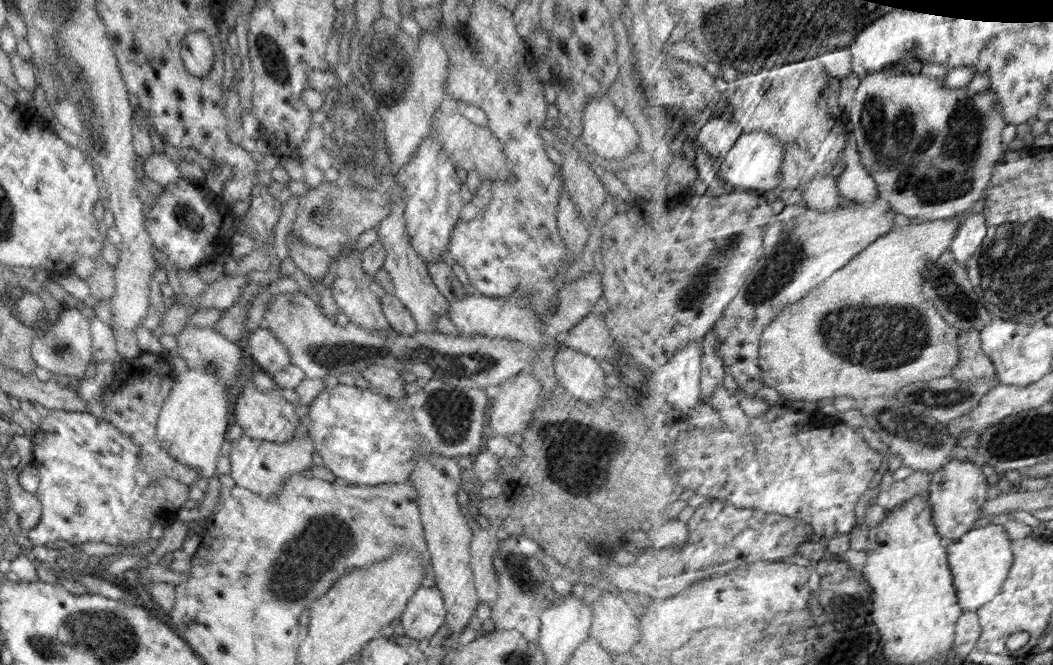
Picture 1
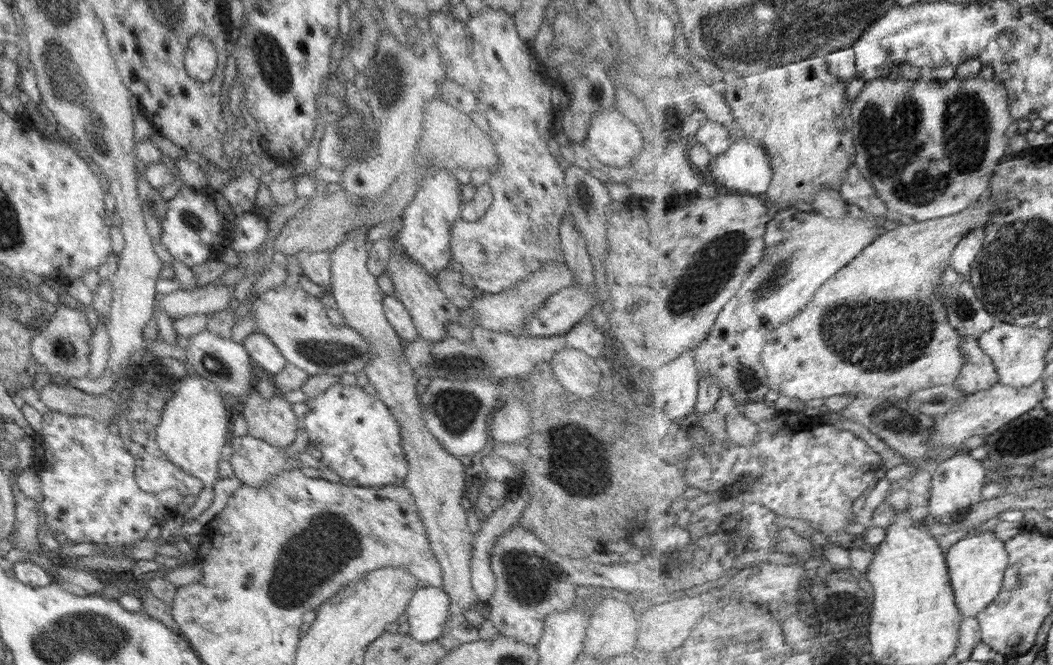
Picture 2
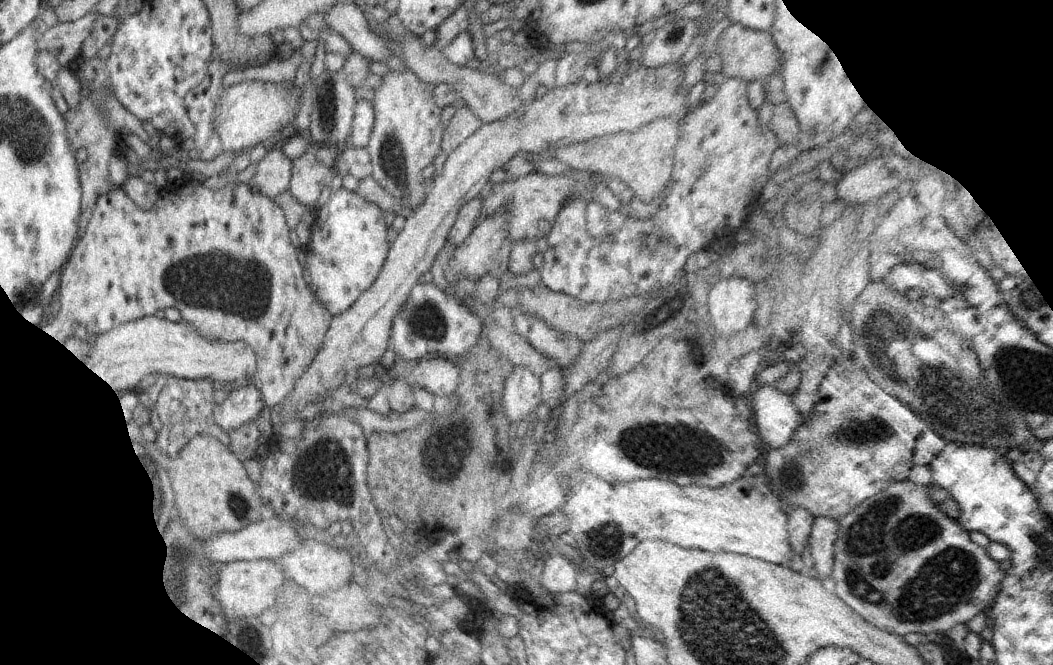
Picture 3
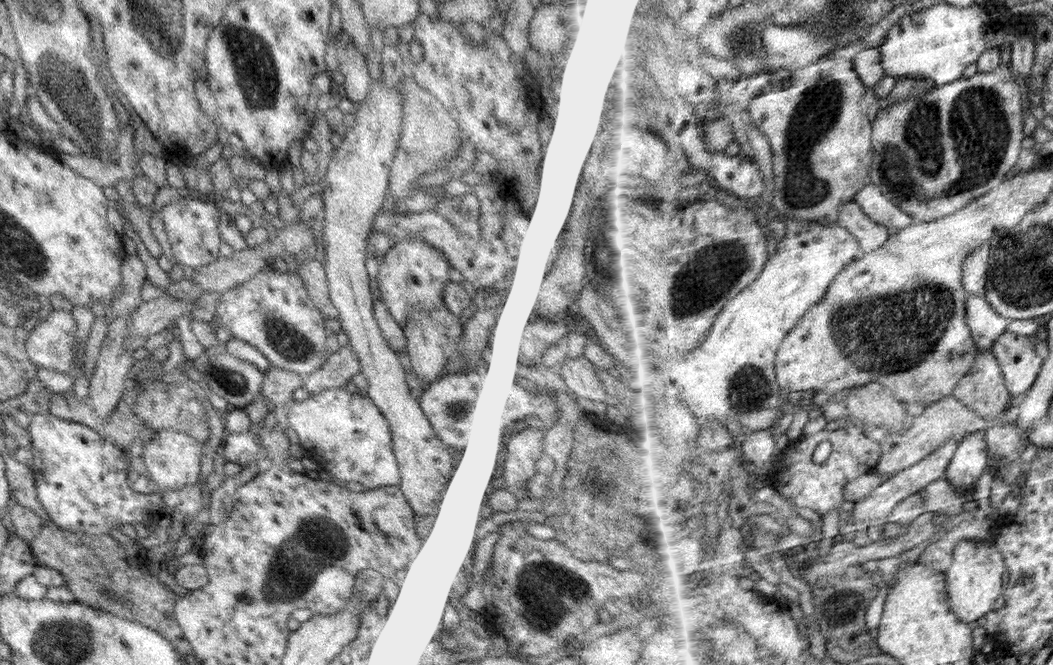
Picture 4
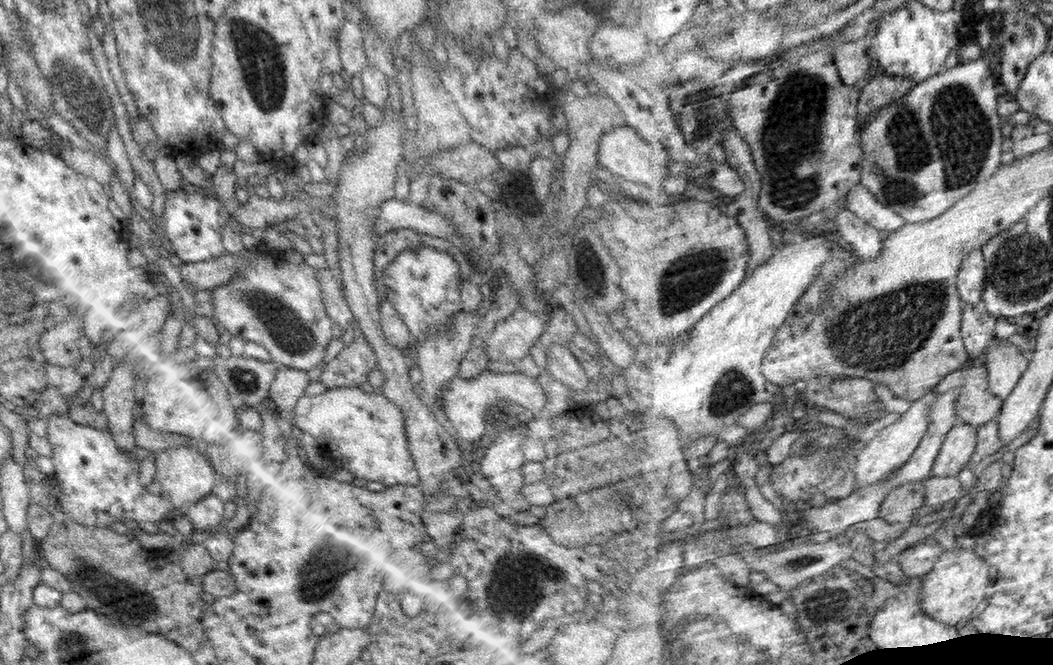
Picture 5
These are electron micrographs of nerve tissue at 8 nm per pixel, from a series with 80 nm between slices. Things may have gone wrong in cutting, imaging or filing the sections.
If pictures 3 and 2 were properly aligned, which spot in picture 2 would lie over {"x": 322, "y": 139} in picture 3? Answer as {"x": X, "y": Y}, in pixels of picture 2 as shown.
{"x": 252, "y": 395}

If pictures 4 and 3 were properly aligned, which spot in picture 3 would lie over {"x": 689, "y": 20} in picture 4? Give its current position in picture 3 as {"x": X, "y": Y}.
{"x": 867, "y": 274}

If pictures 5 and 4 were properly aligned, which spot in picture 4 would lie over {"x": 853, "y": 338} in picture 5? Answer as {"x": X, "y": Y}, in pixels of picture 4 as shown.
{"x": 864, "y": 339}

